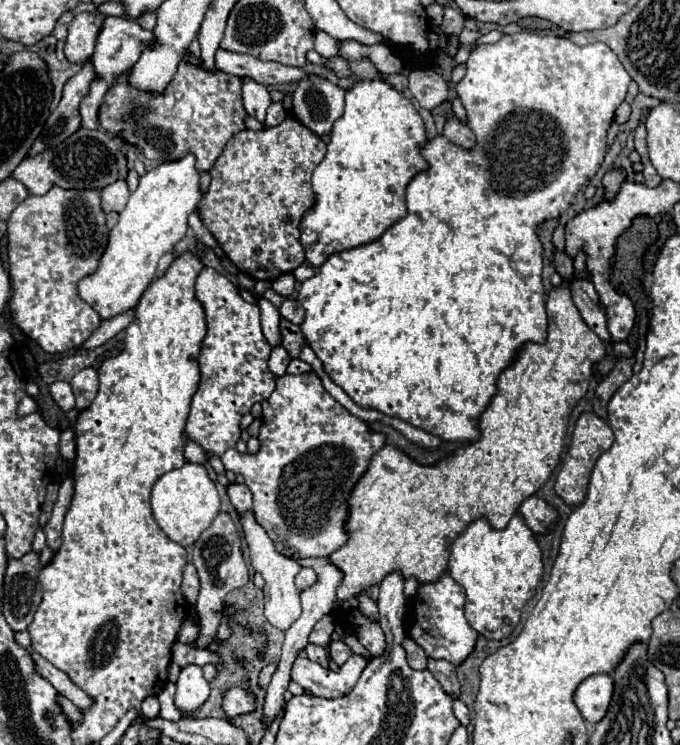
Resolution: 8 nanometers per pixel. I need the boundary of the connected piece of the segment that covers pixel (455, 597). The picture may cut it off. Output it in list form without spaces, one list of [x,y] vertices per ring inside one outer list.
[[[442,574],[442,578],[434,584],[418,586],[418,592],[408,608],[410,612],[406,616],[406,626],[410,618],[408,634],[424,648],[424,652],[430,658],[448,660],[458,666],[472,652],[478,632],[464,618],[464,600],[466,600],[464,588],[456,584],[448,574]]]

